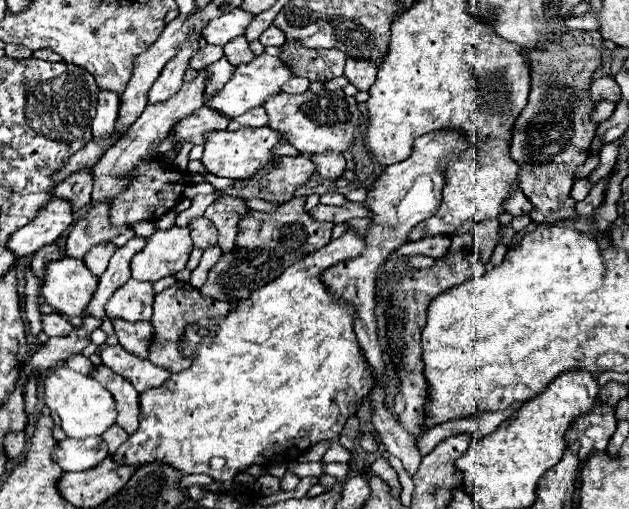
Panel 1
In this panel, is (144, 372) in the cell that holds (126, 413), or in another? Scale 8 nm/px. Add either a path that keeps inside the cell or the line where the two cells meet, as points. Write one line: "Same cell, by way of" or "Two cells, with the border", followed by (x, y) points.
Two cells, with the border (101, 364), (110, 368), (119, 376), (123, 376), (140, 393)

